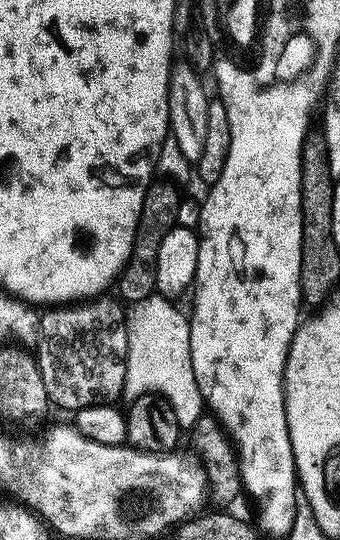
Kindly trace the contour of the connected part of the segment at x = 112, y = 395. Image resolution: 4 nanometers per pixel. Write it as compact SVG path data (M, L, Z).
M102 294L72 304L50 307L40 313L37 322L35 355L39 374L43 374L43 386L54 409L66 408L76 414L85 407L117 402L125 390L125 359L127 350L127 308L120 299Z

